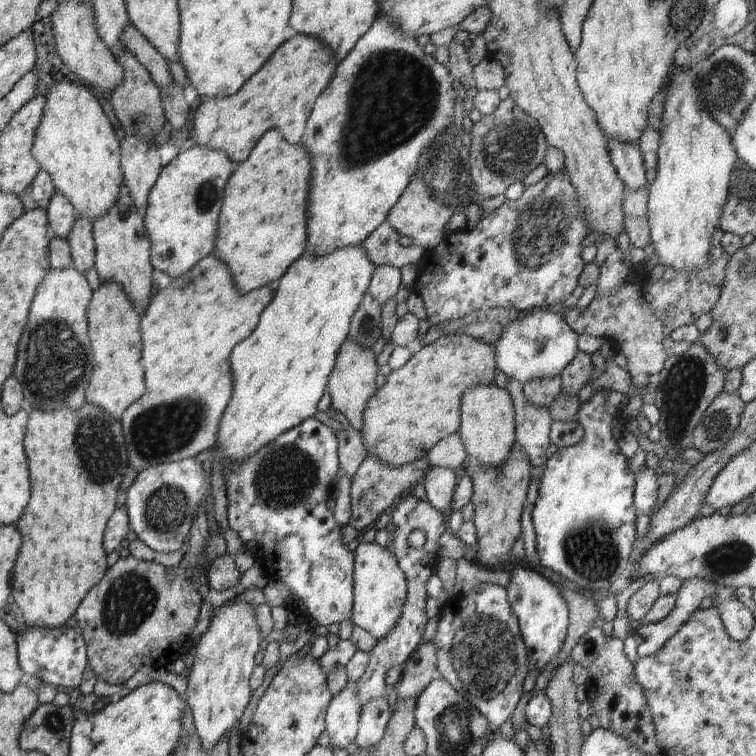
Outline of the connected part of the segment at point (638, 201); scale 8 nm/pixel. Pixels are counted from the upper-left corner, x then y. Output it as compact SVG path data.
M647 188L624 190L624 227L632 246L644 249L651 243L647 212Z

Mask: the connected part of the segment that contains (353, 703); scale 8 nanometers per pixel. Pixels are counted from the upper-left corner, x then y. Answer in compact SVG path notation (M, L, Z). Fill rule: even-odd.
M348 682L346 688L333 696L325 717L326 732L332 742L330 748L346 749L355 741L359 730L361 706L356 694L354 682Z

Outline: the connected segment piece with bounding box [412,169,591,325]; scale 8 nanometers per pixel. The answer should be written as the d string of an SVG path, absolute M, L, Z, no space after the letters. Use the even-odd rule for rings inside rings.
M560 170L558 174L547 174L545 178L538 184L528 186L518 200L507 200L500 208L490 213L485 212L478 225L473 230L469 228L454 230L446 234L446 240L442 241L436 249L428 250L418 264L419 271L416 282L414 282L412 292L422 298L428 315L427 322L431 325L436 325L444 322L450 322L458 318L464 318L476 310L489 310L494 308L508 308L520 310L521 312L531 311L536 306L553 306L554 304L563 304L570 298L574 289L577 286L578 278L584 270L584 260L581 253L583 251L582 242L584 238L591 234L590 228L586 226L584 218L582 218L582 206L578 202L576 192L568 180L566 170Z

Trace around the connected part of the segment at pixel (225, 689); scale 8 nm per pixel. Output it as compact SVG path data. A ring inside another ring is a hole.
M240 599L216 607L208 630L195 645L196 658L188 675L189 687L182 697L190 706L190 726L197 734L202 750L214 750L222 738L230 735L251 700L249 683L262 640L254 609Z

